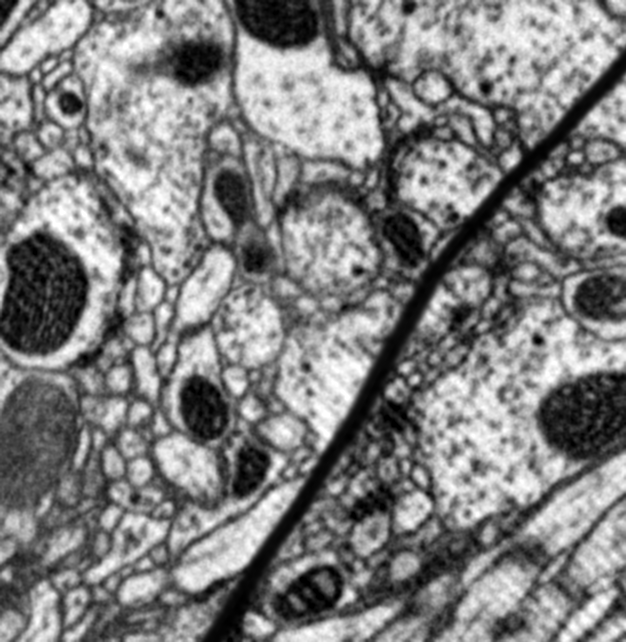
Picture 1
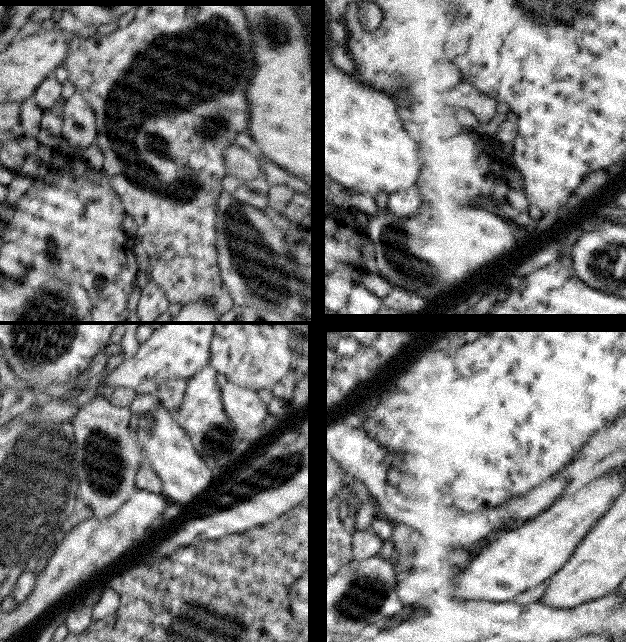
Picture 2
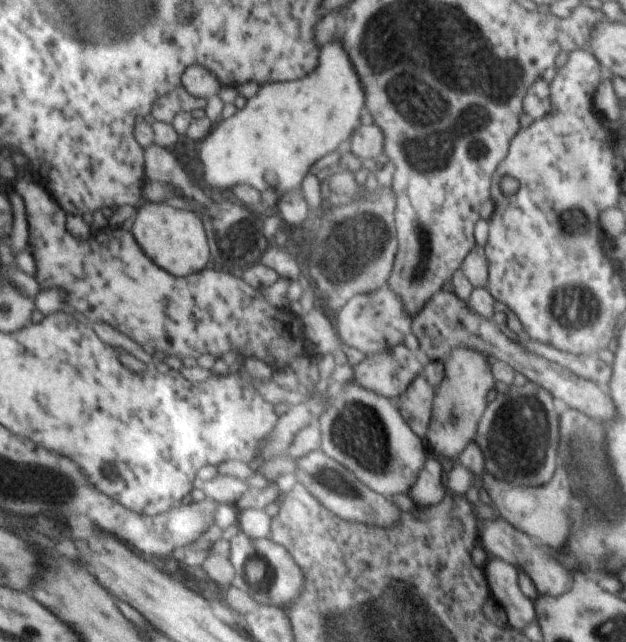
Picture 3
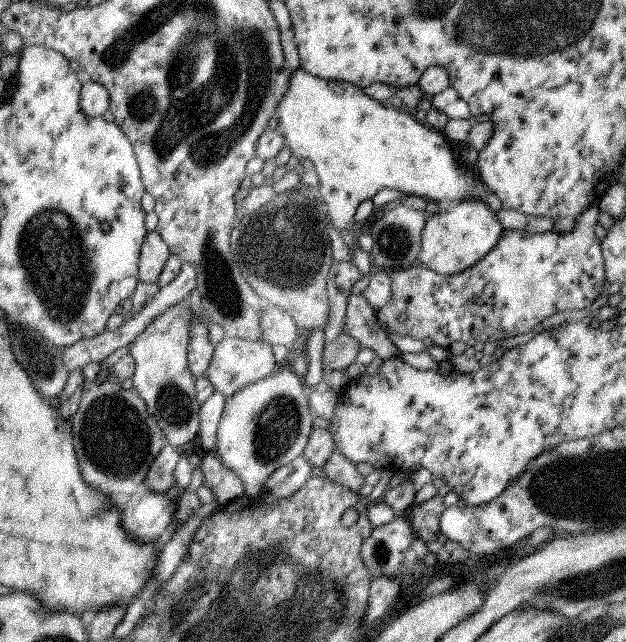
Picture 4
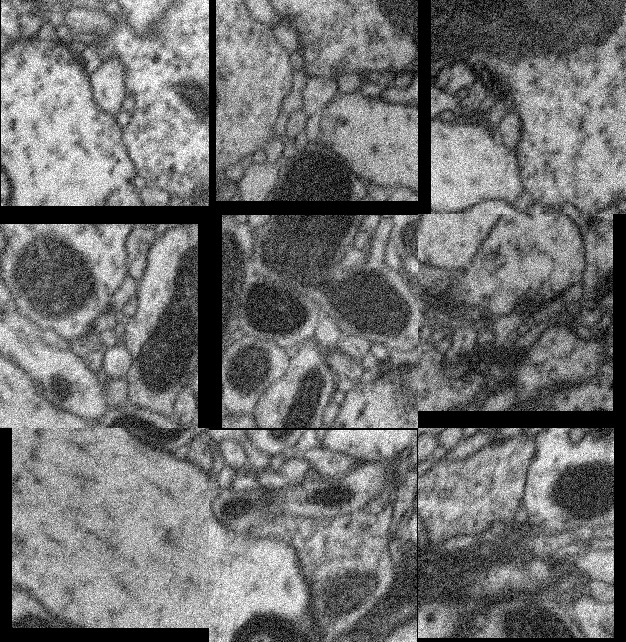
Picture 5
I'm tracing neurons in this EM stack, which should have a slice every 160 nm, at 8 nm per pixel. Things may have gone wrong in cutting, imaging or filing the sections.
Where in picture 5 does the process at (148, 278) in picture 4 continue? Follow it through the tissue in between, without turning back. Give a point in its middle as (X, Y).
(141, 243)

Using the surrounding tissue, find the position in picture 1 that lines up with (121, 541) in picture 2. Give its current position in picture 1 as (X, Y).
(119, 512)

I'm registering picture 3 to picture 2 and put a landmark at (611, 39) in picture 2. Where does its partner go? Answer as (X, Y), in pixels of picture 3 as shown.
(38, 39)

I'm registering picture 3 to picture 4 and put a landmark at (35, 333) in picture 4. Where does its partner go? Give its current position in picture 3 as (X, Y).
(590, 333)

